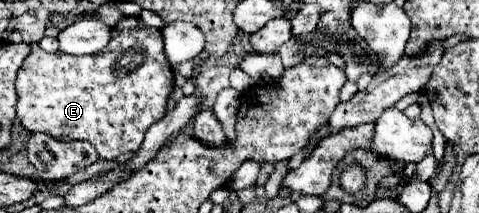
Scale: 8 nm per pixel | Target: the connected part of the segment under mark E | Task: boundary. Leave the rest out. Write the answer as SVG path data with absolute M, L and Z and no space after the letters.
M125 16L125 26L113 26L111 42L103 52L91 56L47 54L37 44L25 58L17 76L17 118L29 132L47 132L57 138L89 140L101 160L113 160L119 154L137 152L151 124L167 112L167 100L173 90L173 72L163 52L161 30L149 28L139 16Z

